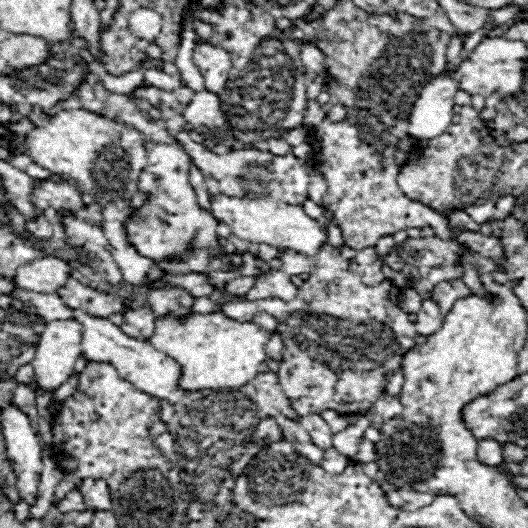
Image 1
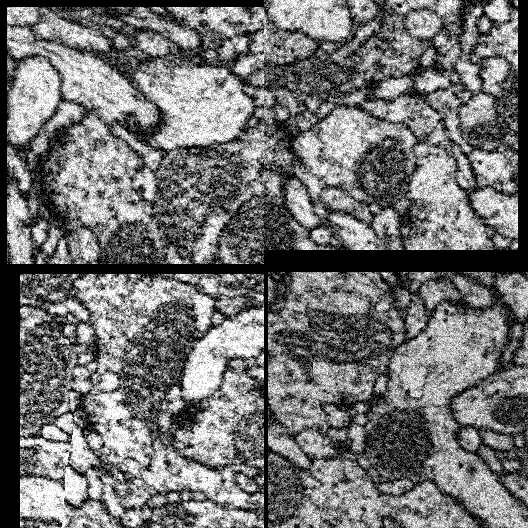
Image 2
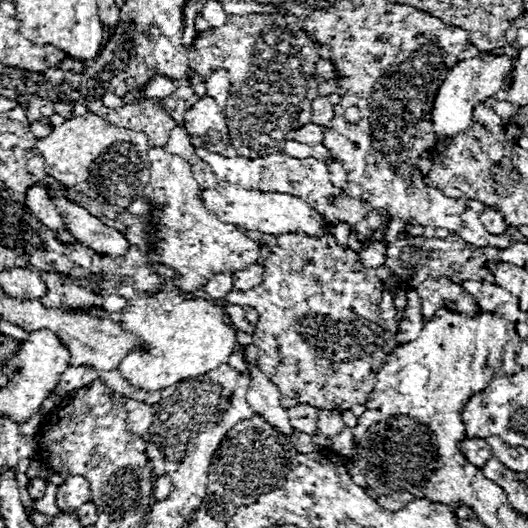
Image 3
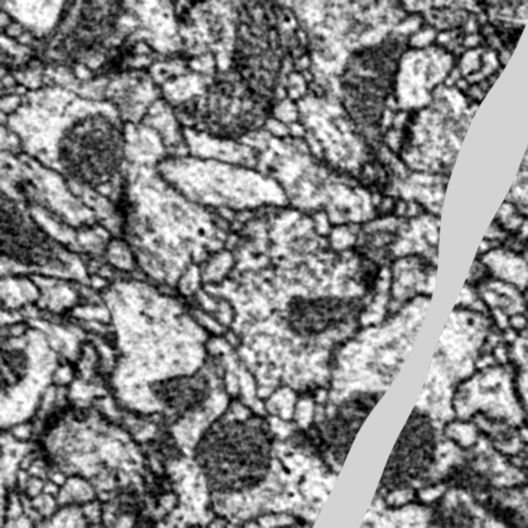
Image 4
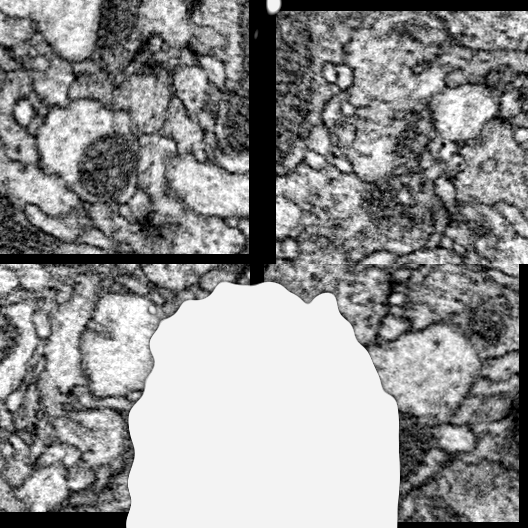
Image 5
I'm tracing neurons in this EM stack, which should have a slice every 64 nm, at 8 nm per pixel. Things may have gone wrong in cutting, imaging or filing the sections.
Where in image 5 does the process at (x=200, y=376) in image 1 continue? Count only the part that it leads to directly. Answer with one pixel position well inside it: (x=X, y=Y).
(x=130, y=347)

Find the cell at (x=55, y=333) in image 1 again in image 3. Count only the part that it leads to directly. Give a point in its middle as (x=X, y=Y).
(x=36, y=371)

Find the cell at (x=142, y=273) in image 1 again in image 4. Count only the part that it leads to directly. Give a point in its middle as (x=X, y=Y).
(x=51, y=185)

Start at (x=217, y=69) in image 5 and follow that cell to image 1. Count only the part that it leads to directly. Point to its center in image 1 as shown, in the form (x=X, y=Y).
(x=213, y=63)

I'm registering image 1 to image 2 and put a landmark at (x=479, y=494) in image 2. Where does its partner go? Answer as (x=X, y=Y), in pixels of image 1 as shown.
(x=498, y=508)

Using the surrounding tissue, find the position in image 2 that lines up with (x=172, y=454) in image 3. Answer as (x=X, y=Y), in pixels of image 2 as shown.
(x=179, y=222)

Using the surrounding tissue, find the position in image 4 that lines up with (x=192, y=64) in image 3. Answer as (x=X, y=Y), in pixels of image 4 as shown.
(x=180, y=38)

